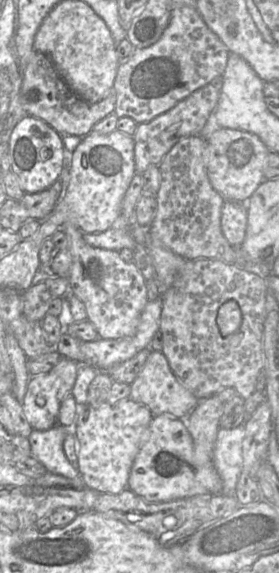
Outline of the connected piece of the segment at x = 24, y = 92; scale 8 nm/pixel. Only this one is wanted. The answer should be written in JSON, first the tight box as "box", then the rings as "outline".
{"box":[20,50,116,137],"outline":[[[33,50],[24,71],[20,101],[28,115],[42,119],[60,135],[84,137],[97,122],[114,113],[116,96],[112,91],[99,102],[85,101],[68,87],[47,55]]]}

